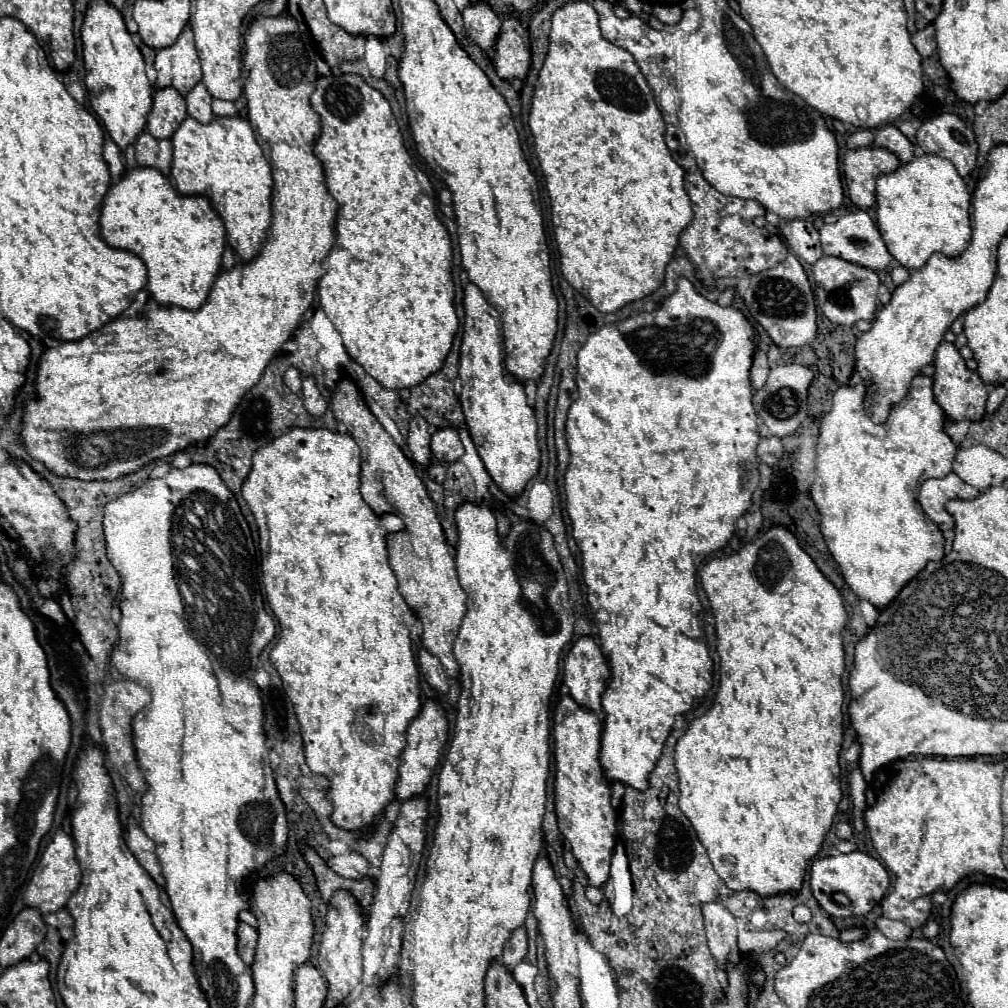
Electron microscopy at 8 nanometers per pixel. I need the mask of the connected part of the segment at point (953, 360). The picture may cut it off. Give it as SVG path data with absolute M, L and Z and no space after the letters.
M942 342L936 350L936 362L934 362L934 396L936 402L942 406L944 400L944 410L948 420L958 422L958 420L982 420L986 414L986 388L984 382L980 380L980 374L970 370L960 354L960 348L956 348L950 342Z

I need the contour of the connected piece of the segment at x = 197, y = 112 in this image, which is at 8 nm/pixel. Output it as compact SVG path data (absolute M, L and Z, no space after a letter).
M198 82L188 94L186 94L186 104L188 104L188 114L192 118L196 118L198 122L212 122L214 114L212 114L212 96L206 90L206 86L202 82Z

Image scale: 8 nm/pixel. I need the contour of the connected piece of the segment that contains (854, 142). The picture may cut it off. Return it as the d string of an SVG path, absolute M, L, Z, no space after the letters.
M862 130L856 136L850 136L848 140L848 148L858 148L858 146L866 146L872 140L872 130Z

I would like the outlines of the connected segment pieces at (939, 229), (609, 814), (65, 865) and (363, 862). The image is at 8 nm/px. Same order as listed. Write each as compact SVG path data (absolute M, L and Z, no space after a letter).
M922 154L878 178L876 224L892 258L908 270L918 270L934 252L958 256L966 250L972 238L970 202L972 196L954 164L938 154Z
M564 696L554 714L554 760L556 760L556 782L554 782L554 806L558 828L567 842L578 864L584 868L590 884L602 886L608 880L610 860L618 836L616 812L611 804L610 782L602 774L598 760L600 754L602 722L596 712L586 710Z
M56 832L52 842L42 852L38 868L36 868L28 888L26 888L24 902L26 902L26 906L38 908L42 914L56 912L76 892L76 888L80 884L80 878L82 878L82 872L80 872L80 866L76 862L76 856L74 856L74 842L72 842L72 838L66 836L64 832Z
M346 852L340 856L330 856L326 860L326 864L336 874L340 874L342 878L348 878L348 880L360 880L370 872L368 860L364 856L360 856L358 852Z

